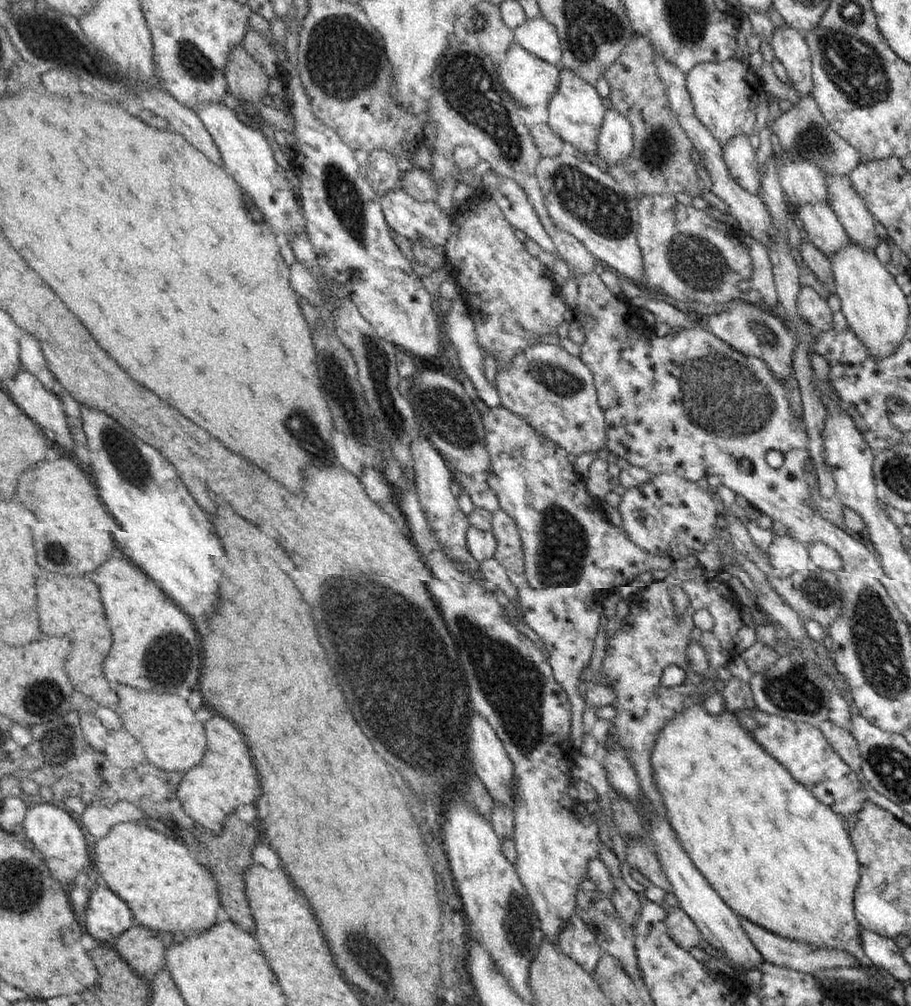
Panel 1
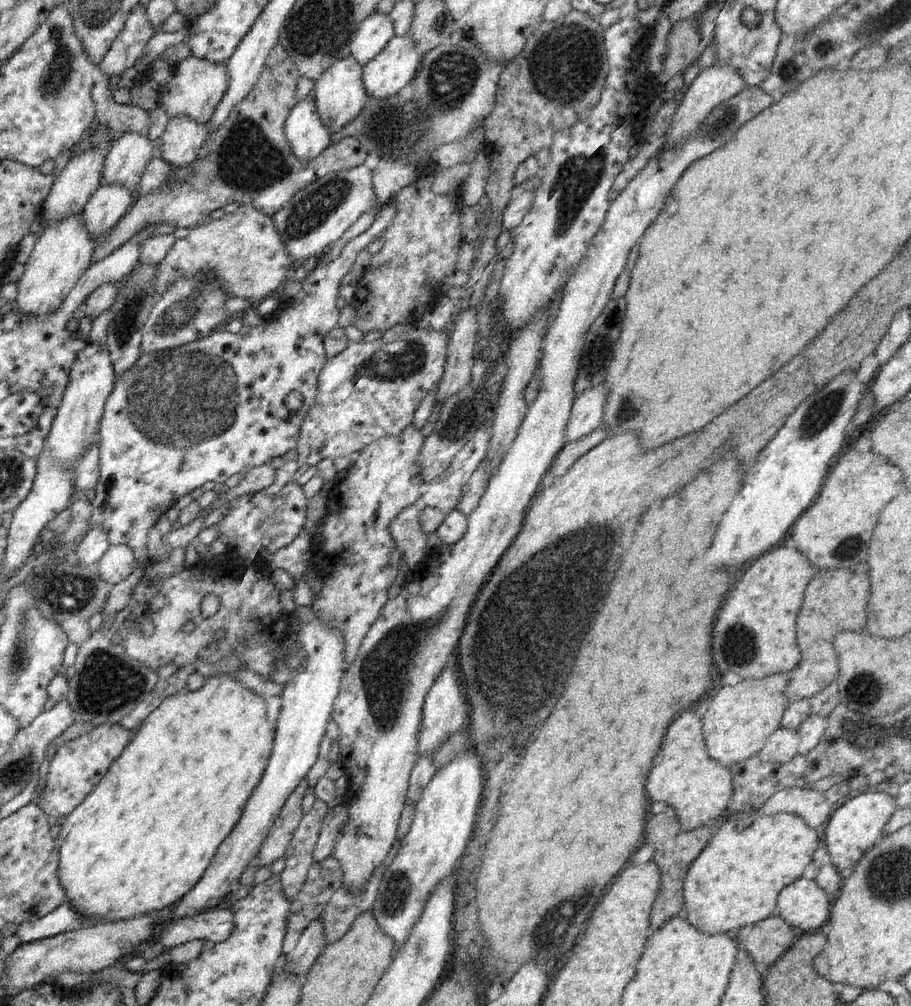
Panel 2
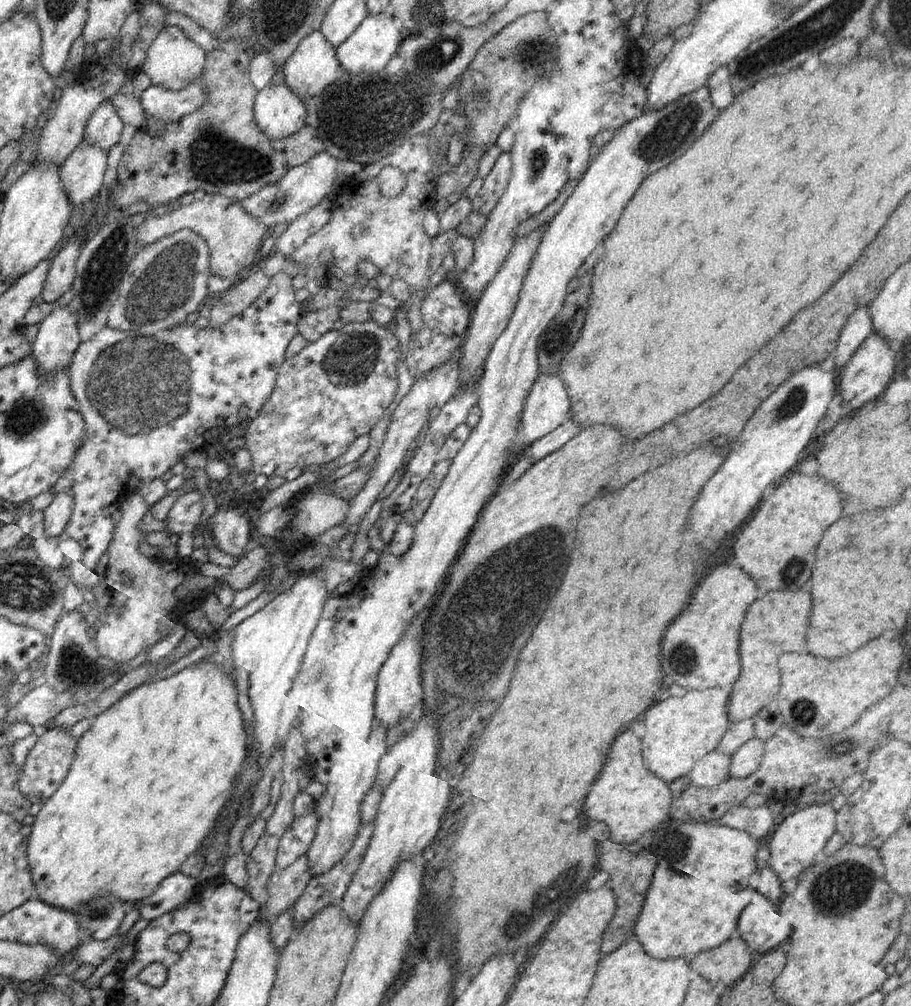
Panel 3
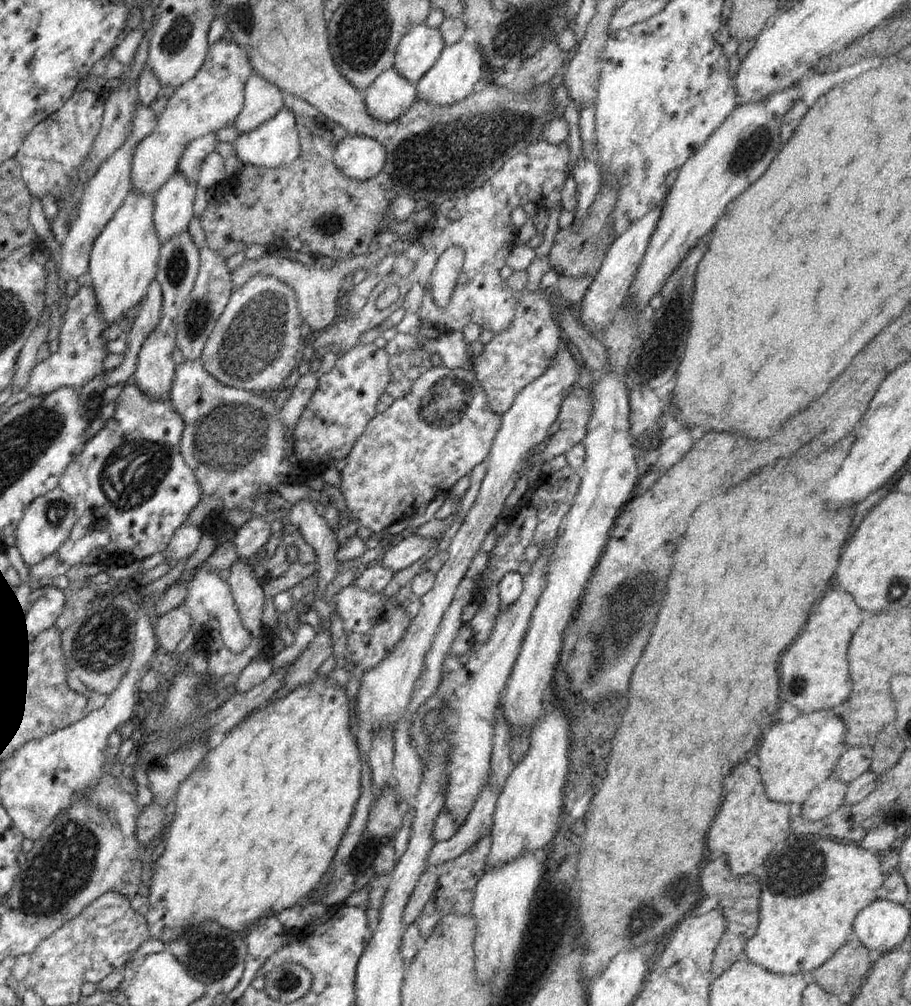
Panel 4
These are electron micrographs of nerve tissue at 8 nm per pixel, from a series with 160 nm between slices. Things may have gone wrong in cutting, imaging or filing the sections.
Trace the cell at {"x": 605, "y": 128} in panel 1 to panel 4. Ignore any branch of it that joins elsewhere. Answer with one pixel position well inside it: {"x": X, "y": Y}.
{"x": 360, "y": 159}

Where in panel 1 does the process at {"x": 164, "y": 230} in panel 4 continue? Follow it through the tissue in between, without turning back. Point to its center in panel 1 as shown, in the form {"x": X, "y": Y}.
{"x": 822, "y": 228}

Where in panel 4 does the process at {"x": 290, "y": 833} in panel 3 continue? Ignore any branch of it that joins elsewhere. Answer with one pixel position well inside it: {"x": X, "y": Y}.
{"x": 480, "y": 821}

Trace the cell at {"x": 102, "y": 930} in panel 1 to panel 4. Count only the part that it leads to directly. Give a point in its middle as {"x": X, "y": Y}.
{"x": 884, "y": 926}

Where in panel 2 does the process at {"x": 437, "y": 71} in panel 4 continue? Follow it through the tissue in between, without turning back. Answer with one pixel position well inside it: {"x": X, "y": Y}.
{"x": 395, "y": 67}

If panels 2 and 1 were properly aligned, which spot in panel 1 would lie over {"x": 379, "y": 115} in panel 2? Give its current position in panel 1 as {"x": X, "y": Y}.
{"x": 532, "y": 108}

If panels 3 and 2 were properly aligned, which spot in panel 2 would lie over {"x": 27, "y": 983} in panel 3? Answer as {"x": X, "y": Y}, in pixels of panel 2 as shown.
{"x": 72, "y": 971}

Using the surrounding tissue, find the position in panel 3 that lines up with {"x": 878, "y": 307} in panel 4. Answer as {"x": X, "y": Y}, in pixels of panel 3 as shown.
{"x": 787, "y": 290}

